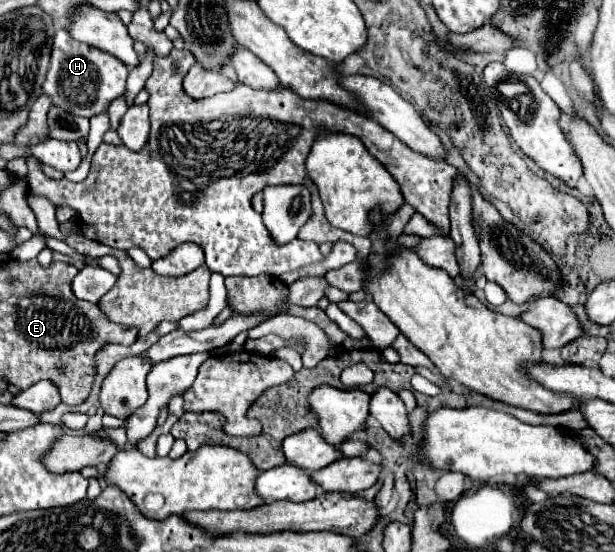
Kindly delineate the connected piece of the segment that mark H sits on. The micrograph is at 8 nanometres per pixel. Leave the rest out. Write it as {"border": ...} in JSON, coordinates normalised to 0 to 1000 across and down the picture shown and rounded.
{"border":[[[96,53],[83,85],[83,118],[70,150],[70,168],[83,176],[89,194],[109,197],[109,205],[122,205],[125,212],[154,212],[174,201],[180,183],[203,168],[210,125],[171,92],[145,85],[138,78],[122,74],[109,56]]]}

